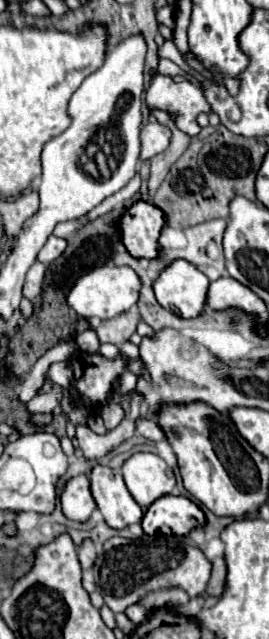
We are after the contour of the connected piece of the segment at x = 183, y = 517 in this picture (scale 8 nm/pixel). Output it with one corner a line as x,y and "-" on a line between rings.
164,495
152,503
152,507
146,511
142,519
142,529
146,535
176,535
184,537
192,529
204,527
206,517
202,509
192,503
186,497
174,497
174,495

